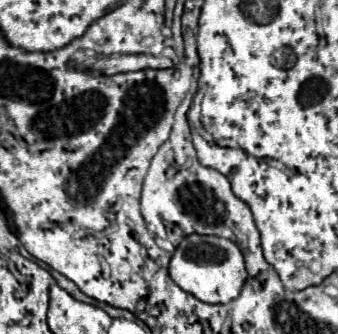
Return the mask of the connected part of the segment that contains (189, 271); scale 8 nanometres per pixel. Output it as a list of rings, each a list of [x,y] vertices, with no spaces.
[[[198,233],[184,237],[184,241],[176,247],[168,271],[178,287],[192,293],[204,303],[228,303],[236,299],[246,281],[244,257],[238,245],[222,237],[210,237]]]

